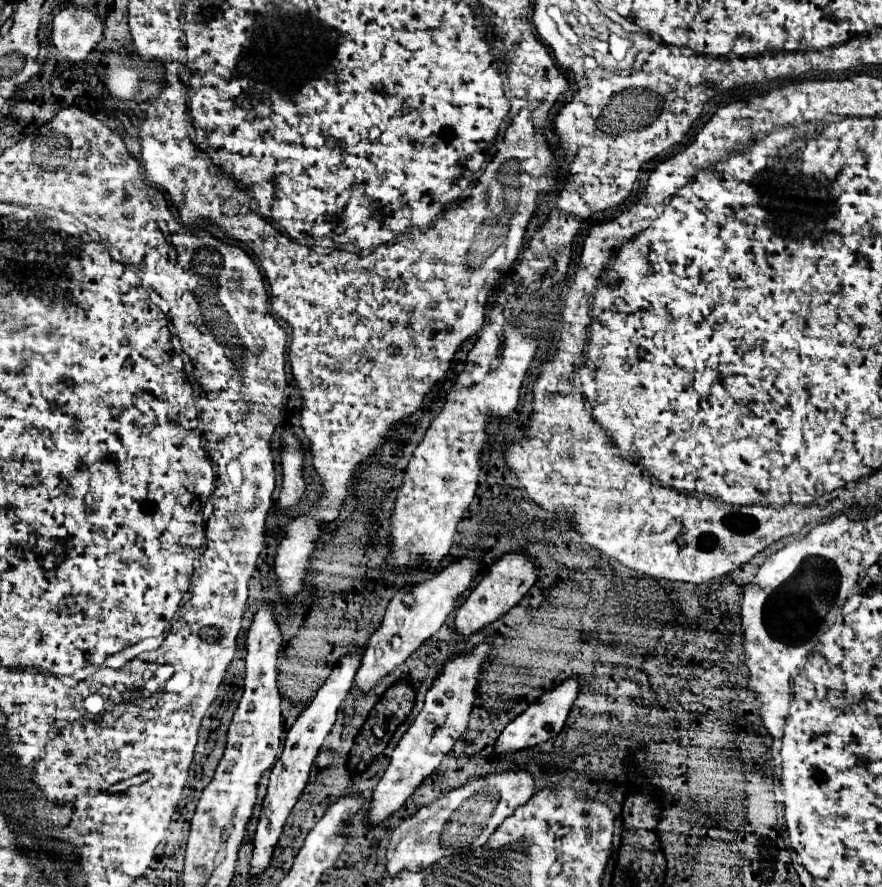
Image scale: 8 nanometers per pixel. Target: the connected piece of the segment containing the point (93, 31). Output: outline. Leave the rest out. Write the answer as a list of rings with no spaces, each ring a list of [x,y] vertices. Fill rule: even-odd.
[[[67,7],[54,16],[52,44],[71,61],[85,61],[100,40],[102,22],[92,12],[82,7]]]

